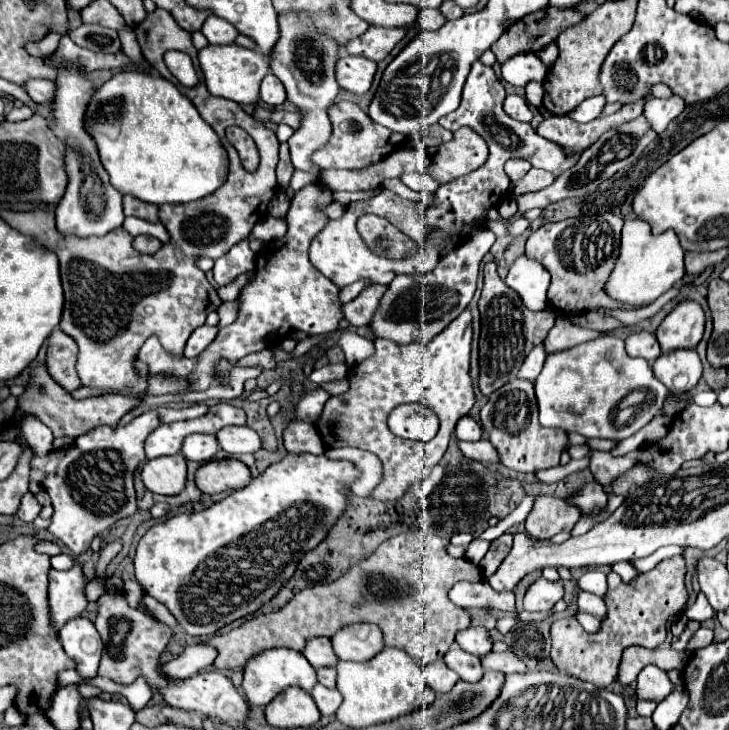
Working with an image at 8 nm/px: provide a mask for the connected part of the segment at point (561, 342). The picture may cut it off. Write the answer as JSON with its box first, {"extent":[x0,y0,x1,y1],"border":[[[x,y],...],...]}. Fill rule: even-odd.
{"extent":[545,317,607,353],"border":[[[557,317],[553,329],[549,331],[549,335],[545,339],[545,349],[547,349],[547,353],[555,353],[555,351],[571,349],[571,347],[591,341],[591,339],[597,339],[601,335],[607,335],[607,331],[583,329],[579,325],[573,325],[567,317]]]}

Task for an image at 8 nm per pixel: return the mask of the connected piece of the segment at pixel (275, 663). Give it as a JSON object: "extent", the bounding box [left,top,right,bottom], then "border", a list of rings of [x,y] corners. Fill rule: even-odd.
{"extent":[243,647,317,705],"border":[[[285,647],[265,649],[253,655],[243,667],[243,693],[251,705],[267,705],[271,699],[277,697],[277,693],[293,685],[305,691],[311,691],[315,683],[317,683],[317,677],[311,663],[299,651],[285,649]]]}

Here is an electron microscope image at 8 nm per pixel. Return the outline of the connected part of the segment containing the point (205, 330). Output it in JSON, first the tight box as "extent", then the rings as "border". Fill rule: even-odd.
{"extent":[183,325,217,357],"border":[[[201,325],[201,327],[195,329],[195,333],[191,333],[191,337],[187,339],[187,345],[185,345],[183,355],[185,355],[185,357],[195,357],[195,355],[199,355],[215,337],[217,337],[217,327]]]}

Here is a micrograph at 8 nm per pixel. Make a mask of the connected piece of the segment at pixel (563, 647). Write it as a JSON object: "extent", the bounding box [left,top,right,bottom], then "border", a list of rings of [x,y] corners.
{"extent":[551,555,689,687],"border":[[[683,555],[663,559],[655,569],[639,573],[629,583],[623,583],[617,573],[609,573],[607,593],[603,597],[607,605],[607,615],[603,619],[601,629],[595,635],[585,633],[577,621],[559,619],[551,625],[551,639],[553,639],[551,657],[557,669],[565,675],[589,681],[599,687],[611,685],[617,679],[625,647],[639,645],[655,649],[665,641],[669,619],[673,615],[679,615],[689,599],[685,587],[685,573],[687,573],[687,563]]]}

